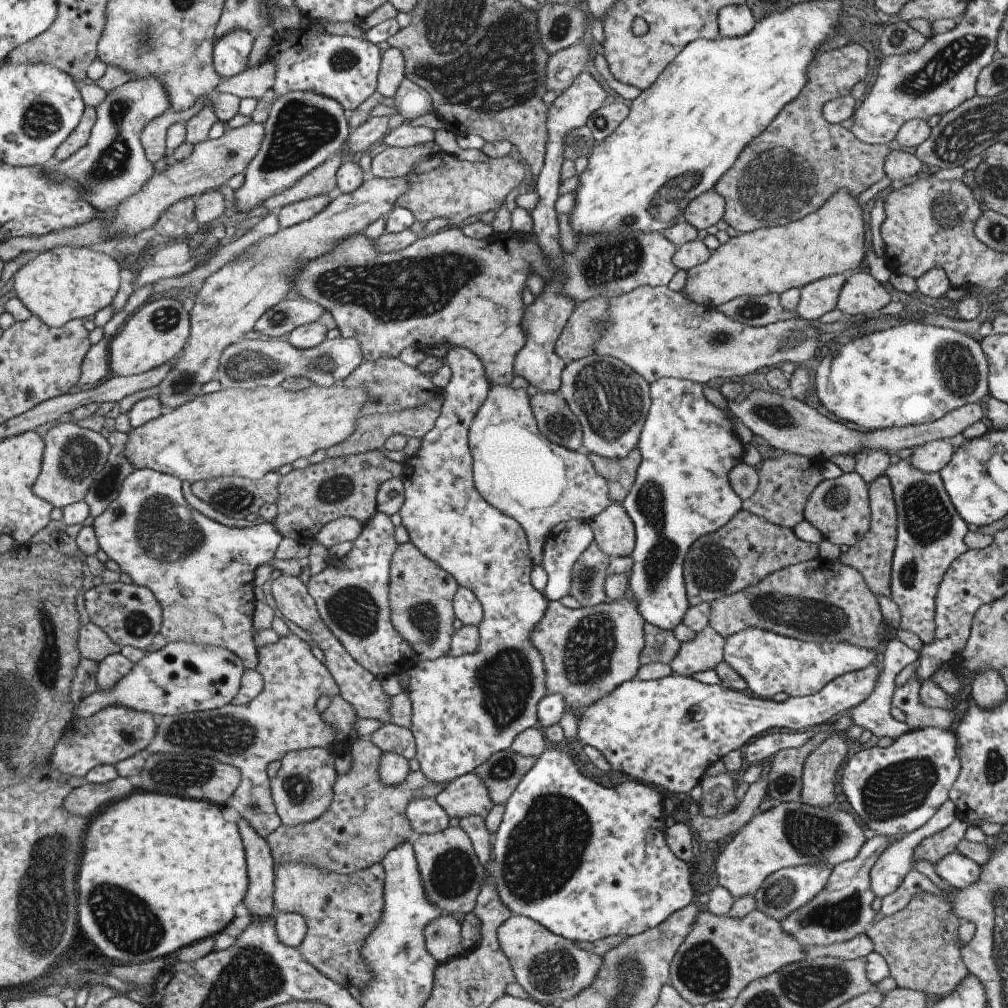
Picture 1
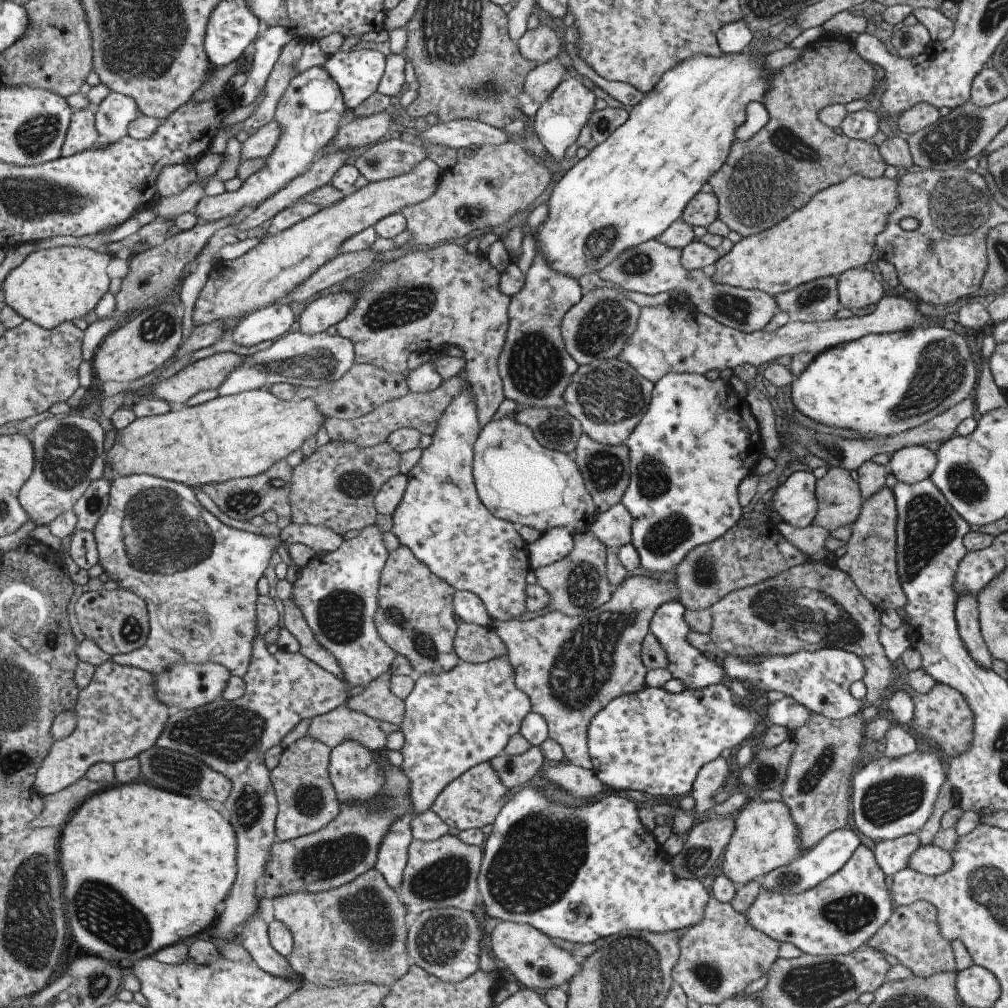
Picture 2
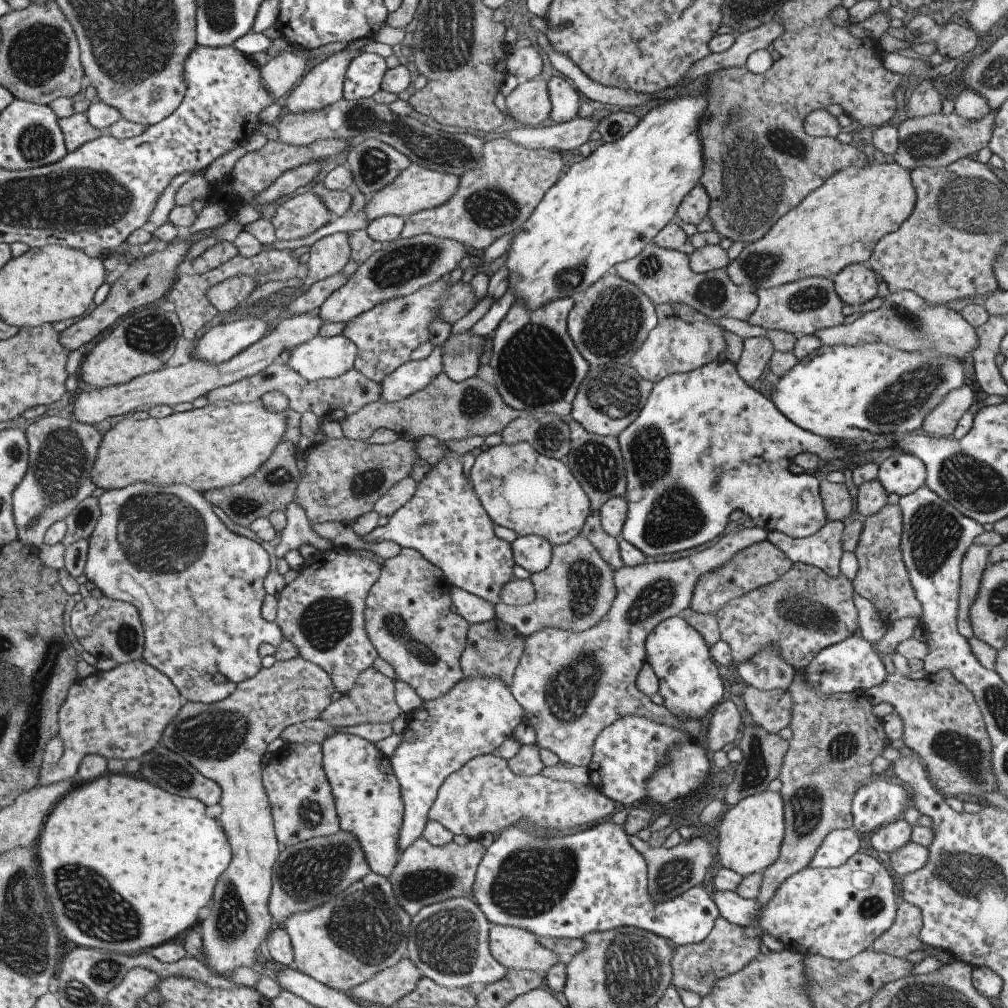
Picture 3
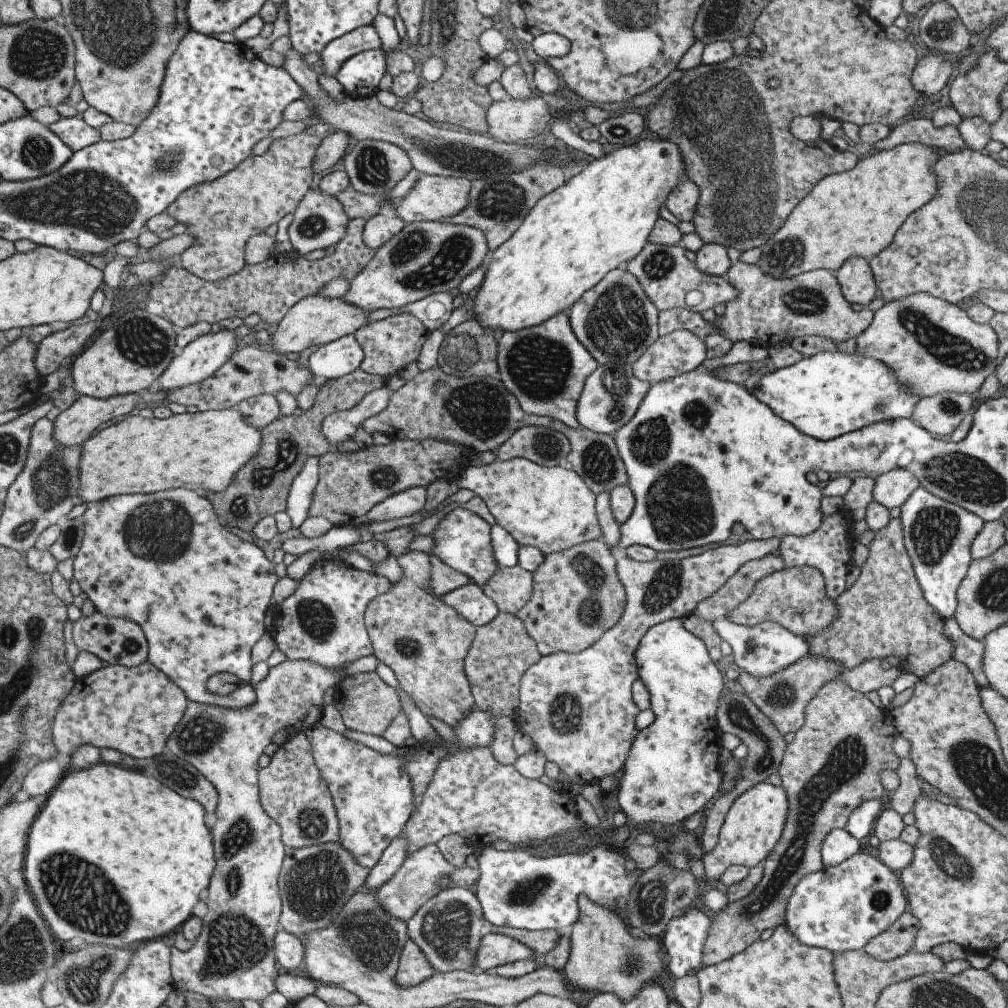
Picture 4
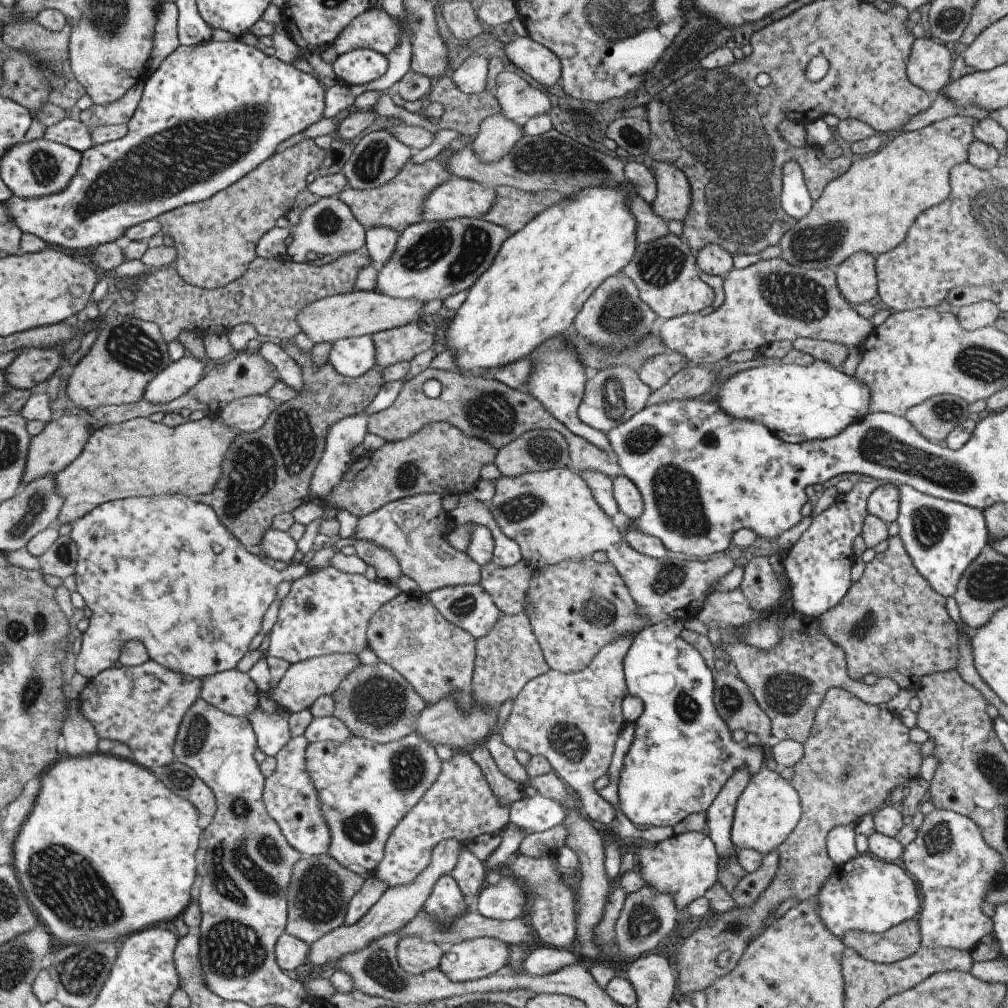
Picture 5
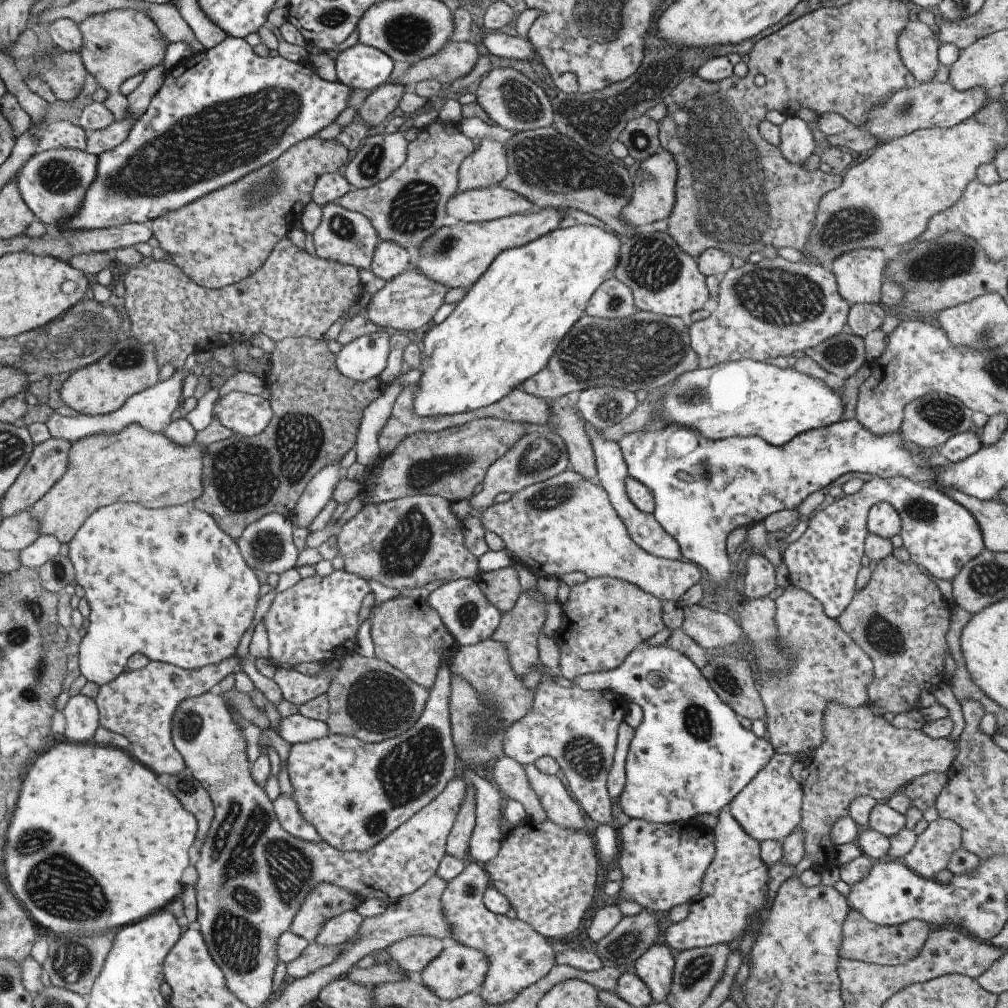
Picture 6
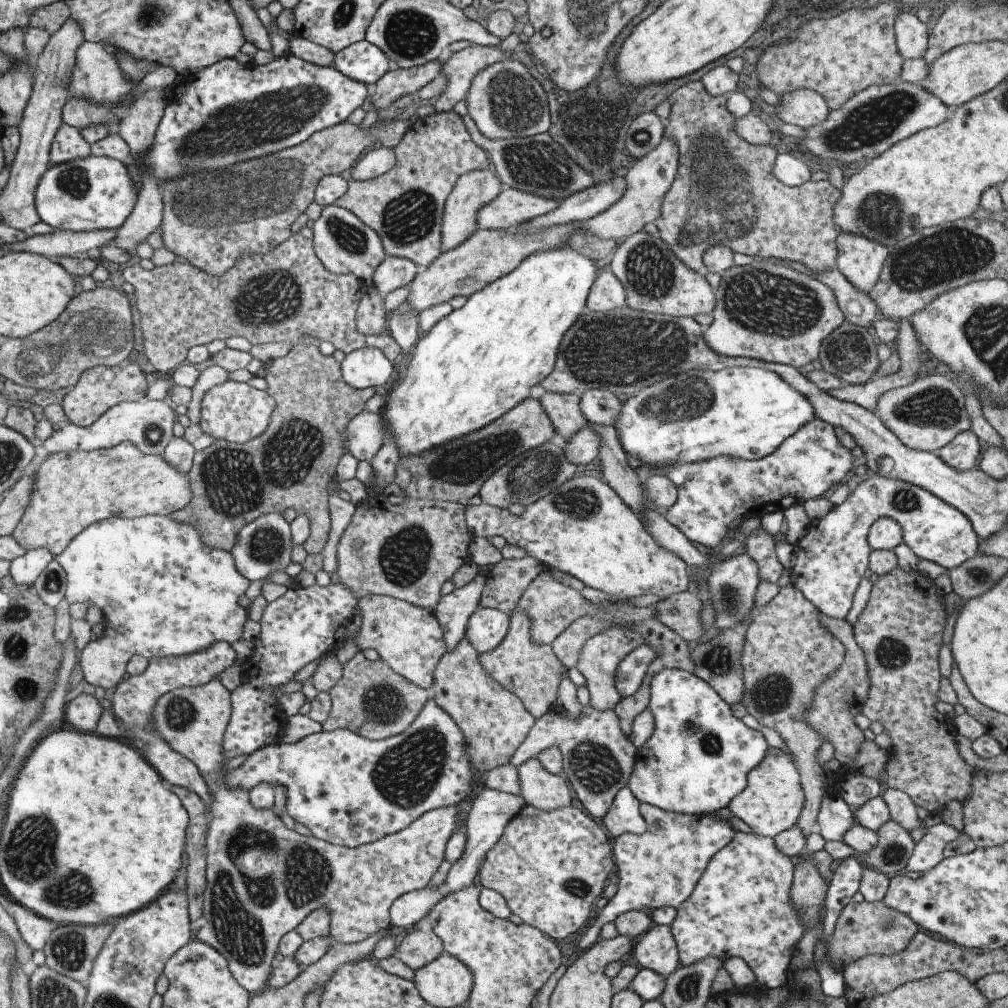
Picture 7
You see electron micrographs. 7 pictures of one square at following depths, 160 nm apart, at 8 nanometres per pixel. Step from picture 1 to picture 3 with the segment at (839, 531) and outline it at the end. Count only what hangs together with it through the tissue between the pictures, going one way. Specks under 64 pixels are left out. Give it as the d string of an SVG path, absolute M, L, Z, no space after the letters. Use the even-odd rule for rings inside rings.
M821 480L818 493L828 521L843 521L850 514L854 504L844 484Z

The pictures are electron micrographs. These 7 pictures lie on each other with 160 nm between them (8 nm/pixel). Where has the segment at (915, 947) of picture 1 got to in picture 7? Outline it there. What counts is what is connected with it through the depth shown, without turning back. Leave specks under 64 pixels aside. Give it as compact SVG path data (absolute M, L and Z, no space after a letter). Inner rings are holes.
M849 901L837 915L832 931L824 942L828 966L841 973L848 964L861 957L902 951L916 932L916 924L905 913L888 907L884 902Z

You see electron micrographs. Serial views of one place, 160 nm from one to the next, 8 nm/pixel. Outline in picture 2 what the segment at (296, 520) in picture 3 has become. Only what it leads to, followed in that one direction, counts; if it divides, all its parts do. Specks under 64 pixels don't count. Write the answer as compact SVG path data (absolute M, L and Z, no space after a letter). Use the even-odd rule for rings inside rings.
M292 521L280 529L280 540L286 544L301 542L314 550L315 555L326 555L333 552L343 541L341 536L330 528Z

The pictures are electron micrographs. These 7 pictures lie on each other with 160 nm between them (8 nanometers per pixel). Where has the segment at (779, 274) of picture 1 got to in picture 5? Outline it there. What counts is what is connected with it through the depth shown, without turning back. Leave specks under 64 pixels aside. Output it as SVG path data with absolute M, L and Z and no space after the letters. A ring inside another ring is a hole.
M951 116L920 130L901 133L879 152L855 160L844 174L823 188L821 195L812 202L809 213L797 219L781 236L776 243L781 260L803 270L833 270L854 253L867 252L876 257L895 248L905 238L905 232L921 212L949 196L949 168L967 161L967 148L974 140L972 129L975 122L967 116Z

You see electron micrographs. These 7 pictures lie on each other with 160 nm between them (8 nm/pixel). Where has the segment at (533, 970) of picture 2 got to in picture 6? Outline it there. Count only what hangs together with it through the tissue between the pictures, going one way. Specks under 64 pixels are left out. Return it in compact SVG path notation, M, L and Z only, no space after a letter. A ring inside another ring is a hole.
M446 942L444 950L421 971L421 982L441 1000L455 1000L468 993L478 994L489 960L481 950L469 948L458 943Z

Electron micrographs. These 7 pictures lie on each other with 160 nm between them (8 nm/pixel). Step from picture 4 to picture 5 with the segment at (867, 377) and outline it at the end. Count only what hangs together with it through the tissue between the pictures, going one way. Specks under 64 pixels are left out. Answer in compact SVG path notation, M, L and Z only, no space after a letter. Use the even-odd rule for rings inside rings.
M814 360L808 366L775 363L739 370L729 376L719 386L715 402L729 418L759 422L784 442L801 443L833 438L851 422L865 417L869 388L854 375L848 376L827 362Z

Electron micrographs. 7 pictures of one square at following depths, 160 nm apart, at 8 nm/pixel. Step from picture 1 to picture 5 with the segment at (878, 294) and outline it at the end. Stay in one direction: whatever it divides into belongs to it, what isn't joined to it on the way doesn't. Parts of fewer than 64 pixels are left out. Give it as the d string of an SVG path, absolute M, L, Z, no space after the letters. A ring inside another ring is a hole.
M857 252L832 270L839 293L851 307L868 303L877 295L874 258Z

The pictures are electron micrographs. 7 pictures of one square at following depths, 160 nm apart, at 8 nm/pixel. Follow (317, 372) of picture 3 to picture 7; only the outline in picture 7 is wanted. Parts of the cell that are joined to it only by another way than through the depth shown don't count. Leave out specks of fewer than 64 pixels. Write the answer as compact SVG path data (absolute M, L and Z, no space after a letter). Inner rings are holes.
M363 346L347 352L340 362L340 373L345 384L354 389L386 389L392 382L393 366L379 348Z

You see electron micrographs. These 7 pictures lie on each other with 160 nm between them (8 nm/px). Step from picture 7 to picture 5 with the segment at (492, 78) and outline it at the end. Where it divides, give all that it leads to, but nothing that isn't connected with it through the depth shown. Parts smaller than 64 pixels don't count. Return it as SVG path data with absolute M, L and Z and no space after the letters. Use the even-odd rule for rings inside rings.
M501 72L495 78L495 87L491 92L501 108L500 114L519 126L526 124L529 118L545 114L551 109L546 94L529 86L513 72Z

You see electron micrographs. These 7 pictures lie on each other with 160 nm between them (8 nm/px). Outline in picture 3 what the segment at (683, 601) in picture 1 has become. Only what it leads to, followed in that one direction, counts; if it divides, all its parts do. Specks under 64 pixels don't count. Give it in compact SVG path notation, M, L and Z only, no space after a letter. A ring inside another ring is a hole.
M725 359L723 363L717 360L708 362L699 368L690 370L686 373L673 373L665 376L656 383L652 383L646 401L642 404L639 414L635 420L628 424L619 435L616 436L618 447L622 456L624 473L626 476L626 487L623 498L626 502L626 520L623 521L619 539L627 541L629 544L638 548L645 556L654 556L657 554L669 554L669 552L681 552L687 548L695 548L701 546L705 542L711 542L713 538L721 536L725 524L727 524L727 516L732 510L741 510L747 514L747 524L766 531L779 531L793 538L803 538L815 534L828 520L822 507L822 500L818 493L819 482L815 477L807 474L794 475L787 468L793 462L793 458L801 452L810 452L815 454L821 460L831 460L831 458L847 458L853 456L851 449L841 447L841 445L833 445L829 439L820 437L819 435L804 431L790 420L787 420L781 414L773 403L761 395L761 391L756 391L751 385L738 377L736 365ZM680 616L662 620L649 632L644 640L644 653L645 662L658 680L656 693L674 716L705 719L723 698L717 664L709 656L706 642Z

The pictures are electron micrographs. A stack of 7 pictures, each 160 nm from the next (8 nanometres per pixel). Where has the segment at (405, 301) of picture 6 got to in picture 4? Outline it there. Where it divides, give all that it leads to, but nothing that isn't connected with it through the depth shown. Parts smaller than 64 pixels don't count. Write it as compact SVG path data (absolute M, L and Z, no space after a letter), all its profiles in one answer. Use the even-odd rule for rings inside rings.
M311 295L298 300L283 315L276 326L275 333L271 335L273 351L303 352L311 346L321 346L343 335L352 335L358 328L367 324L367 312L358 306L345 302L341 297L330 298L322 295Z

